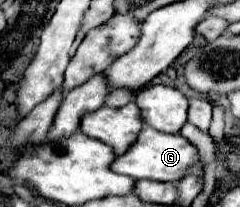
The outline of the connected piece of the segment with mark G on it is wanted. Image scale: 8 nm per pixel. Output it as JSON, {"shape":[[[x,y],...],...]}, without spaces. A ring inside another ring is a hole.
{"shape":[[[144,126],[134,146],[116,158],[112,164],[112,170],[118,174],[132,176],[134,180],[158,180],[158,182],[180,182],[186,174],[190,174],[190,168],[198,162],[198,150],[188,142],[182,134],[164,134],[158,130],[152,130],[150,126]]]}

